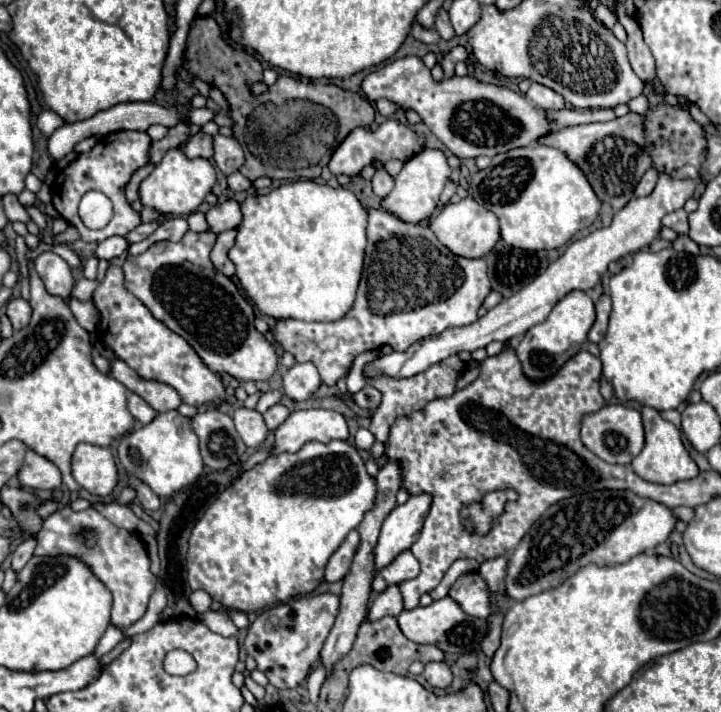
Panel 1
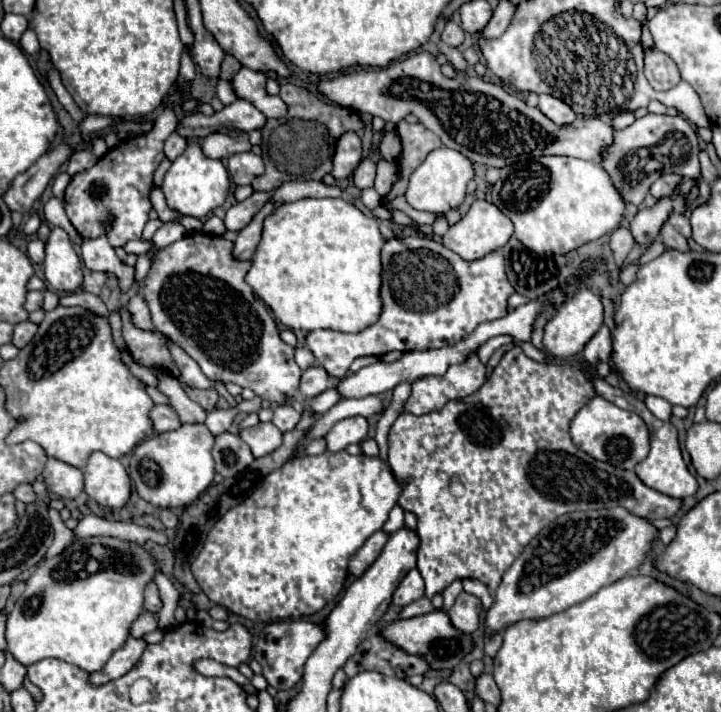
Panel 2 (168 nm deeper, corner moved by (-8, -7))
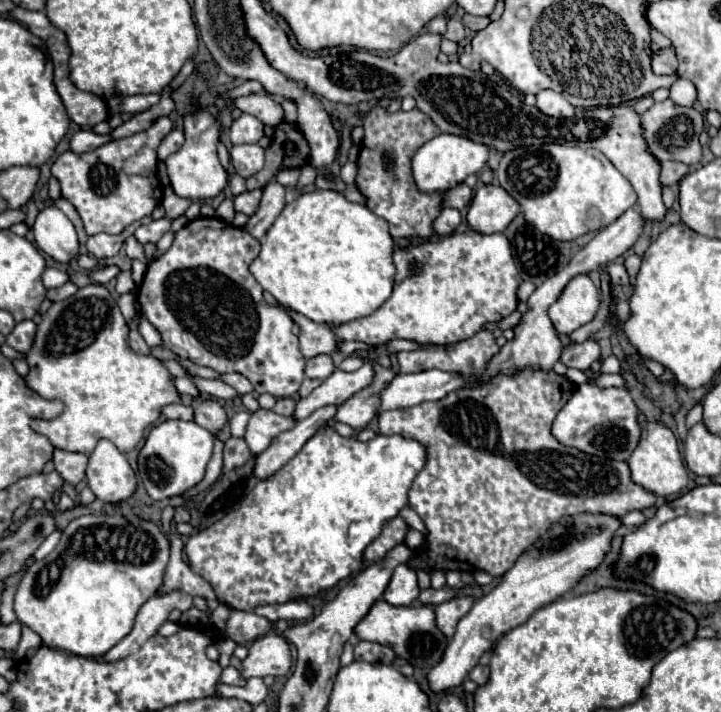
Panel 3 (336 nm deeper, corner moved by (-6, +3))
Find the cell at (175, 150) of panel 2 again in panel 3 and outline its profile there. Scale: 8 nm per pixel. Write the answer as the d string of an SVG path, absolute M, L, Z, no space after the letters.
M172 129L172 131L162 139L162 143L160 143L160 147L158 147L158 157L164 161L170 153L178 151L178 149L182 147L182 143L184 143L184 133L182 133L180 129Z

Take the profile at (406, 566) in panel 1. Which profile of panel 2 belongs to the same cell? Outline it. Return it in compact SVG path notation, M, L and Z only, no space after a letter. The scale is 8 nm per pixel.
M412 569L398 585L398 589L394 591L394 597L392 597L392 603L396 607L406 607L408 603L420 599L424 595L424 581L418 573L418 569Z

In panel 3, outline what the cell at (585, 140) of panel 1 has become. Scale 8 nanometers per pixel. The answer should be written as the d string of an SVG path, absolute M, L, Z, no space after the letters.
M666 99L662 103L654 103L646 113L642 113L640 123L642 123L642 137L648 145L648 151L660 163L680 161L680 163L686 163L692 167L696 167L700 163L702 147L698 143L698 137L704 129L704 121L702 121L700 111L696 111L692 107L674 105L670 99Z

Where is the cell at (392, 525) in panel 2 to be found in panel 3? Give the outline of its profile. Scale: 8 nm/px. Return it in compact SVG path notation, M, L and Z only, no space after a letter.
M404 507L400 513L398 513L408 525L412 525L414 529L418 529L420 533L424 533L426 531L426 527L424 527L424 523L422 523L422 519L412 511L412 509L408 509L408 507Z

